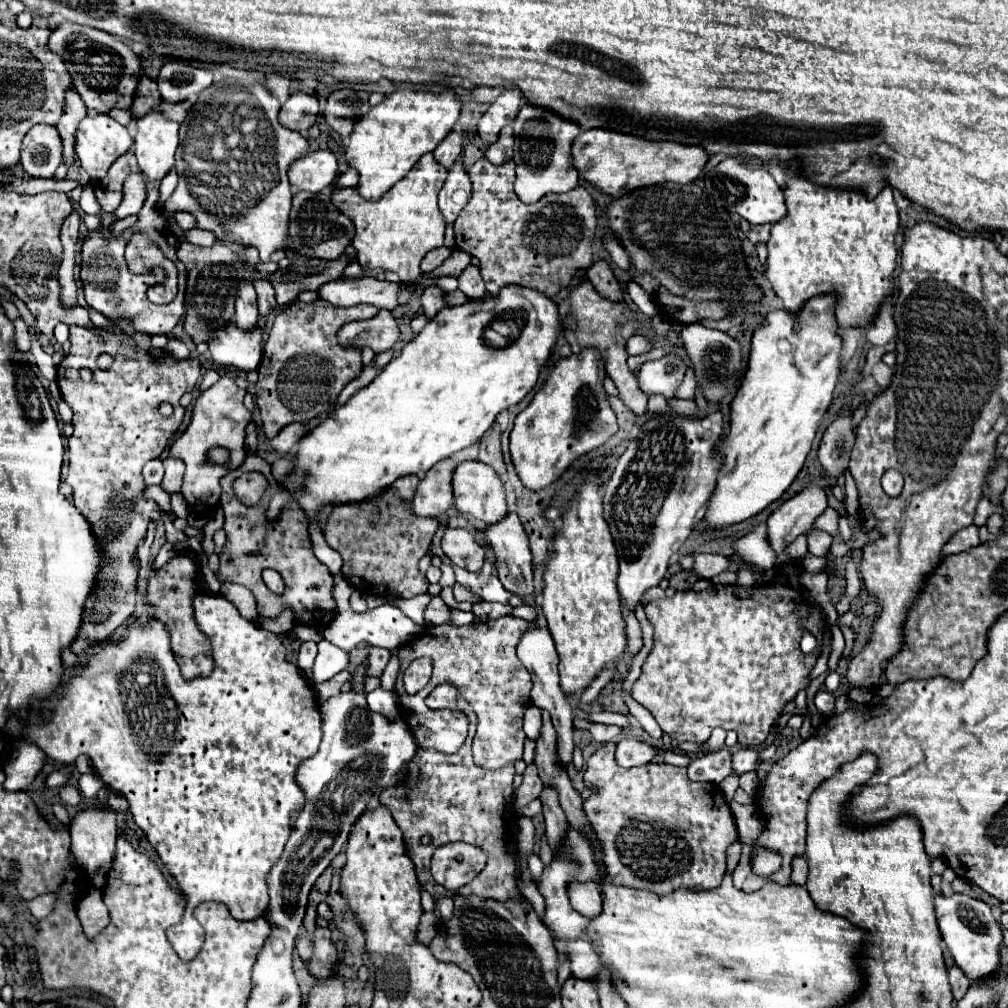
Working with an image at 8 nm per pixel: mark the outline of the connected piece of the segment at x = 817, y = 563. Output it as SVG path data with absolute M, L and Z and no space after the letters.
M808 553L806 557L802 557L802 567L806 569L806 571L810 571L810 573L820 573L820 567L824 565L824 557L816 557L816 555L812 555L812 553Z

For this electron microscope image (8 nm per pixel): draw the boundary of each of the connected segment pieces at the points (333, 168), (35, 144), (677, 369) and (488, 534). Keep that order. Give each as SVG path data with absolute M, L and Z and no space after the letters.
M314 151L298 159L288 171L294 189L318 193L330 187L338 177L338 161L332 151Z
M34 125L22 143L20 163L30 177L52 177L62 163L62 143L54 125Z
M664 355L662 359L642 363L636 377L642 393L660 393L666 399L672 399L676 397L676 389L684 379L684 371L686 363L678 355Z
M508 513L498 523L486 525L482 529L482 533L484 533L486 541L490 543L490 547L494 549L496 569L498 569L498 577L500 577L502 585L508 591L520 595L528 605L534 605L534 599L532 599L532 591L534 591L534 585L532 585L532 553L530 553L530 547L528 547L528 535L526 535L518 515Z

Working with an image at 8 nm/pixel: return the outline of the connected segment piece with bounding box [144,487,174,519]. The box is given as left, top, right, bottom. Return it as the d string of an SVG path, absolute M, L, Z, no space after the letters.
M146 487L144 489L144 497L146 499L154 499L158 503L158 507L168 511L172 515L172 519L174 519L174 513L170 509L170 493L166 493L162 487Z

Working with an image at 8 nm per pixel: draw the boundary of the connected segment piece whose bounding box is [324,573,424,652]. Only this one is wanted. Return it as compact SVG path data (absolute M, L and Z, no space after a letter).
M342 573L334 575L334 597L336 597L336 603L338 603L338 615L334 617L334 623L330 623L330 627L326 627L324 639L328 639L330 643L336 643L343 650L349 652L356 645L360 645L362 641L368 641L370 645L376 645L376 647L398 649L398 645L402 647L404 643L408 643L408 639L412 639L414 635L420 635L424 631L424 627L418 627L414 621L410 621L402 613L402 609L392 601L386 601L386 603L382 603L374 609L368 609L364 613L352 611L350 605L348 605L350 593L352 593L352 587L346 581L346 577Z

